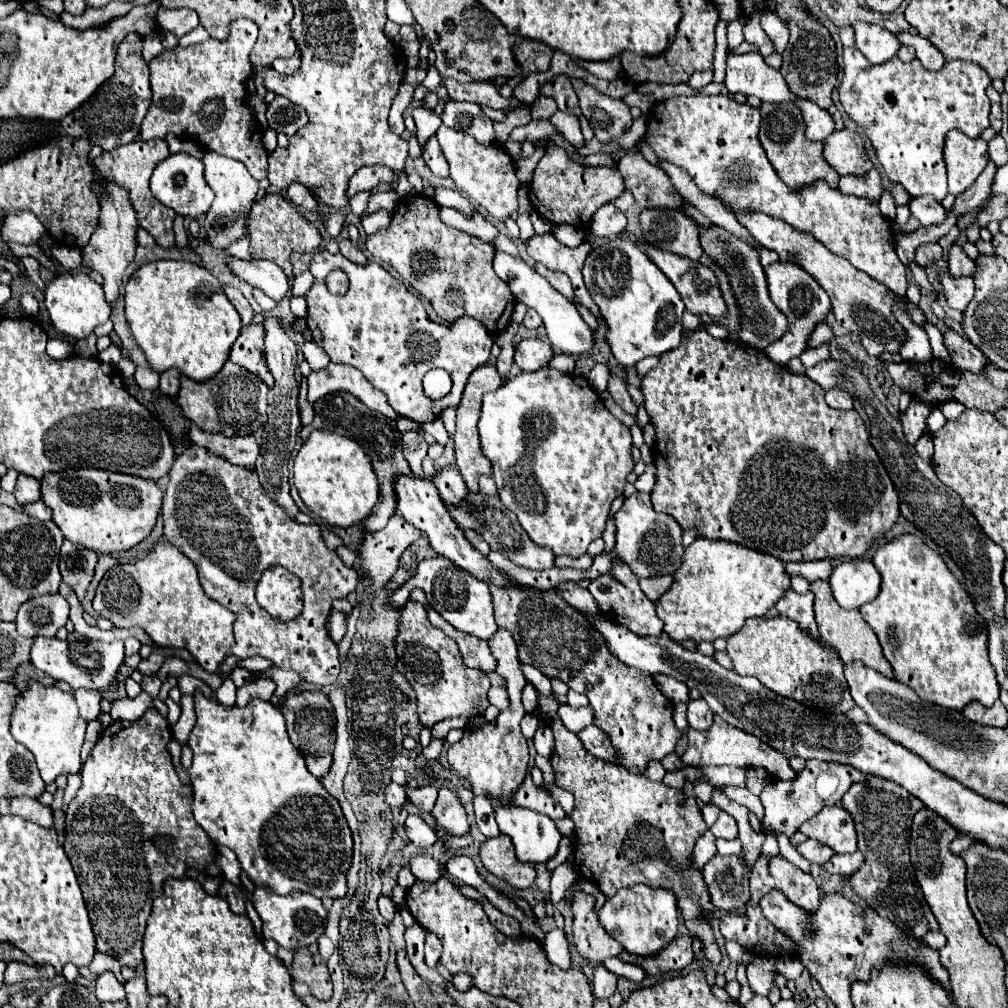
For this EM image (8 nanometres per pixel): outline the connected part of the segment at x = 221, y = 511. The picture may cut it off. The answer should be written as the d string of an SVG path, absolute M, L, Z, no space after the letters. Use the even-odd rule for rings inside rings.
M197 446L179 454L169 472L163 524L165 540L197 564L205 594L237 616L233 656L263 656L275 668L293 670L315 686L331 686L337 680L339 650L323 626L331 602L355 590L357 570L347 568L333 550L325 548L317 524L295 524L265 494L255 472L237 468ZM271 566L283 566L301 580L303 612L289 622L275 620L255 600L257 580Z

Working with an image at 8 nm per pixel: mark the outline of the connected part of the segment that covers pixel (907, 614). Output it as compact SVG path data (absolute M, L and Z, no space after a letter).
M903 534L893 542L887 542L875 554L873 564L883 578L881 592L873 602L863 604L859 612L877 634L883 654L893 668L895 680L913 688L921 700L947 710L961 712L971 702L993 706L999 700L999 684L993 666L987 660L985 622L973 608L973 602L969 602L965 588L953 578L953 574L945 566L943 558L929 546L925 546L921 538L913 534Z

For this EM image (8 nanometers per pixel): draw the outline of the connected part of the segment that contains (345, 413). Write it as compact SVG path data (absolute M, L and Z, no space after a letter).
M331 392L327 396L323 396L321 400L317 400L313 404L313 408L315 408L315 420L311 424L307 424L305 428L301 428L301 432L299 432L301 440L305 442L313 430L329 430L339 436L355 440L365 450L365 454L373 462L373 470L379 480L379 500L377 500L373 512L363 520L363 532L375 532L375 530L385 528L387 520L395 514L395 508L397 508L395 478L411 476L411 468L401 452L401 432L397 430L397 422L387 420L381 414L371 414L369 408L365 408L365 404L361 404L349 392Z

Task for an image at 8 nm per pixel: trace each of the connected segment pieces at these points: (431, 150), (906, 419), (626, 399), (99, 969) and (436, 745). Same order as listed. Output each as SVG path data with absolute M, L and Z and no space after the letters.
M435 134L427 140L425 144L425 152L422 154L425 164L429 166L429 170L435 174L435 176L441 176L445 178L449 174L449 168L445 164L445 156L441 154L441 148L439 148L439 142L435 140Z
M911 400L907 412L901 416L903 434L909 444L917 444L917 440L923 436L927 428L927 416L935 410L935 406L919 404L919 400Z
M609 376L609 384L607 384L607 392L613 396L613 400L633 418L637 416L637 406L633 404L629 392L627 392L627 382L619 376Z
M97 952L95 958L93 958L93 962L91 962L87 968L81 968L79 972L81 972L81 976L85 976L85 978L89 978L89 980L97 978L97 976L103 974L103 972L113 972L119 982L125 982L123 976L121 976L121 972L119 972L119 968L121 968L121 964L119 964L115 958L111 958L109 954Z
M431 738L429 746L423 750L423 756L429 758L429 760L437 760L439 754L441 754L441 748L443 748L443 740L439 740L439 738Z

